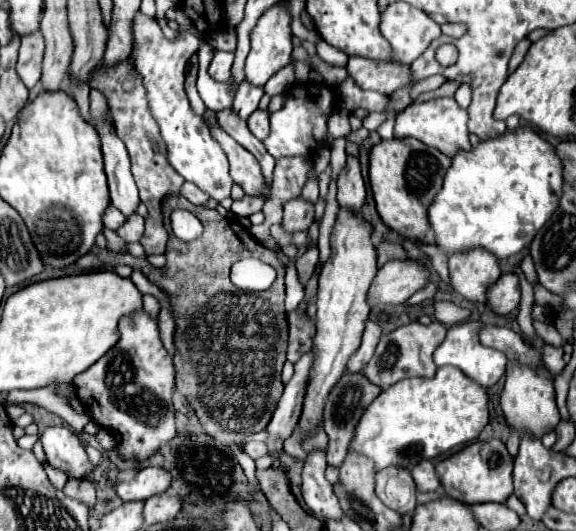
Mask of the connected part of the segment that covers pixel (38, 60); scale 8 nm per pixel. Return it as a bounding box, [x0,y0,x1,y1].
[16,31,44,89]

